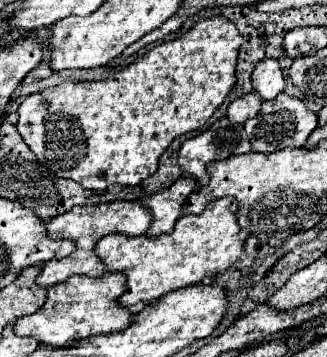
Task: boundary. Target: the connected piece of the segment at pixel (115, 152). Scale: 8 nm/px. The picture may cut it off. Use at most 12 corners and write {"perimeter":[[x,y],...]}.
{"perimeter":[[224,16],[18,108],[38,162],[140,184],[236,84]]}

